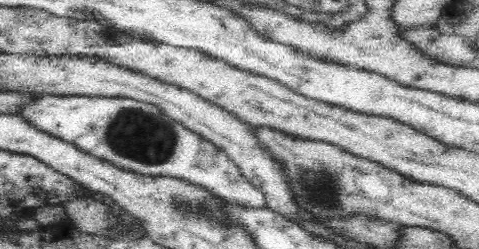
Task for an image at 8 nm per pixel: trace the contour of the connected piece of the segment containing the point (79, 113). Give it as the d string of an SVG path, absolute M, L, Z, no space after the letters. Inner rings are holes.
M42 95L39 100L21 110L19 117L25 119L39 130L52 134L65 142L71 142L97 158L104 158L121 170L145 175L164 175L179 178L209 190L227 203L235 203L249 209L263 209L266 198L261 190L253 187L238 170L237 165L212 142L205 140L200 134L185 128L181 123L166 116L157 106L137 102L131 98L104 98L93 96L55 96Z

